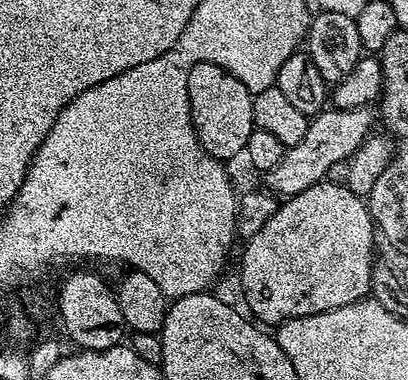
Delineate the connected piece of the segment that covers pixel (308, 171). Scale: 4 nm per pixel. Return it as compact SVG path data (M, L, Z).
M361 107L351 111L327 109L310 119L308 133L304 133L304 141L300 145L288 147L284 157L280 157L280 165L276 169L265 172L265 190L279 196L289 197L296 193L304 193L312 185L323 182L328 168L336 165L336 161L347 161L367 136L371 134L370 126L376 123L376 115L370 107Z

